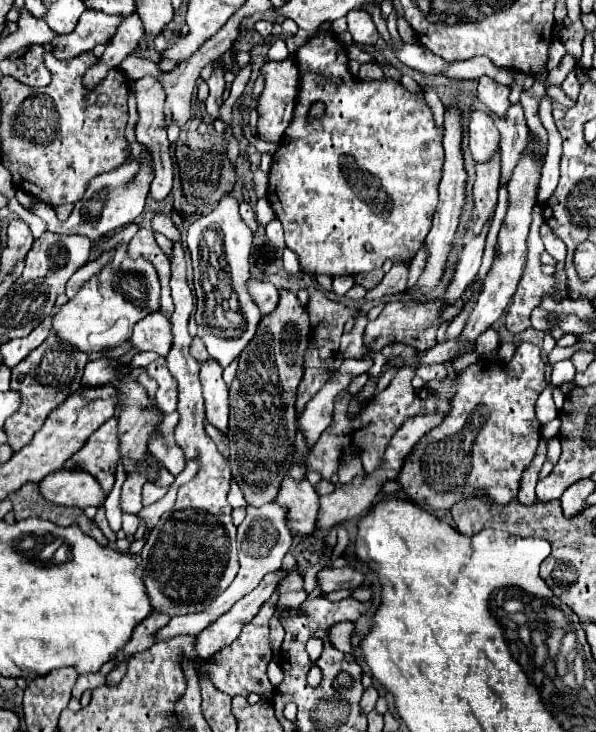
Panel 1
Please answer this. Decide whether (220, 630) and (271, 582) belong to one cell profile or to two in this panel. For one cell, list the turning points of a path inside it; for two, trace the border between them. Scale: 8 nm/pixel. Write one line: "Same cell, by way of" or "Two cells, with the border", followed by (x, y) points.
Same cell, by way of (242, 614), (263, 594)

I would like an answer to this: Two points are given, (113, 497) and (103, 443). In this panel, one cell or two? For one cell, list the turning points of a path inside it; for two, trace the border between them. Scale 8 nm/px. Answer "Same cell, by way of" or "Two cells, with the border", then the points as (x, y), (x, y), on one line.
Two cells, with the border (107, 493), (110, 493), (114, 486), (116, 467), (119, 461)

